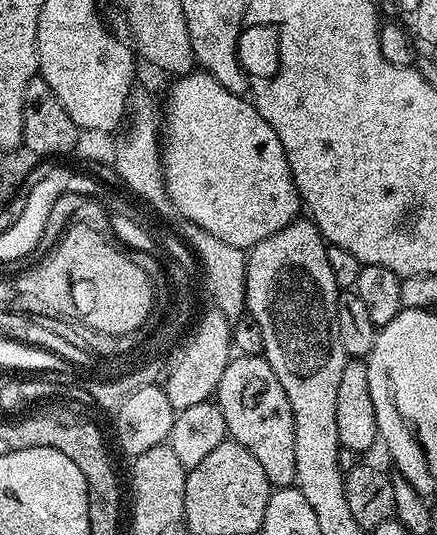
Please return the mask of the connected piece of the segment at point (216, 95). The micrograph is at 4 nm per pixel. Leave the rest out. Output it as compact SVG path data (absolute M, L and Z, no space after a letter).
M195 69L190 74L175 78L173 81L175 83L170 87L170 96L166 99L164 142L161 144L160 152L163 181L177 214L183 220L195 223L207 230L208 233L219 238L220 241L224 241L225 244L243 249L254 247L260 241L264 241L264 237L272 237L272 233L280 233L280 229L284 229L299 218L300 200L288 165L286 150L284 145L280 145L280 137L276 137L276 129L272 129L272 125L268 125L268 121L264 121L264 117L260 117L253 102L249 98L228 93L228 89L224 89L224 85L220 85L220 81L216 81L216 77L212 77L207 71L201 69Z

